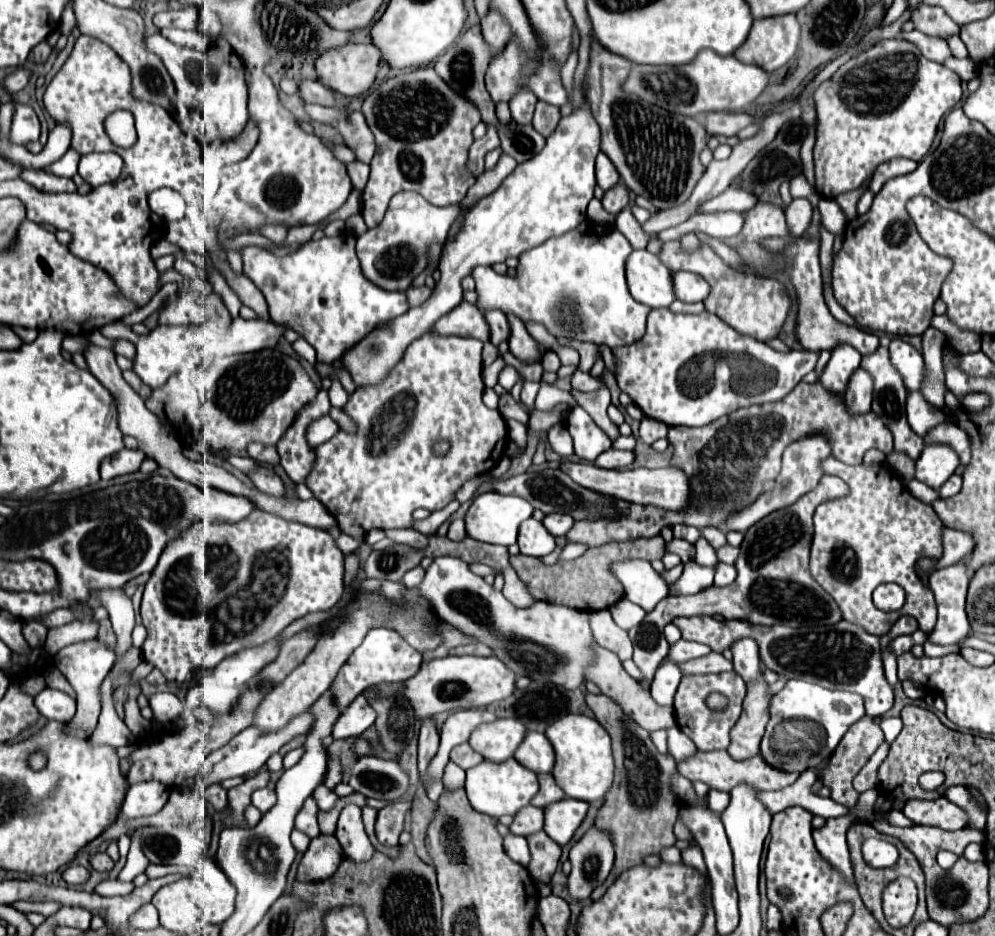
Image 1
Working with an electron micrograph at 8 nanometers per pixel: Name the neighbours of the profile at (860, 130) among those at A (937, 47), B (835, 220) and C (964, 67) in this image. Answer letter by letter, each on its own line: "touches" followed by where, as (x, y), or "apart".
A: touches (920, 52)
B: touches (827, 197)
C: touches (953, 71)

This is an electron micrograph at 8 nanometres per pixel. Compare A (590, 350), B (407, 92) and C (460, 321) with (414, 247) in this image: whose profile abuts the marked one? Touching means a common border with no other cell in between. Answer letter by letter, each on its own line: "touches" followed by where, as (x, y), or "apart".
A: apart
B: touches (415, 192)
C: apart

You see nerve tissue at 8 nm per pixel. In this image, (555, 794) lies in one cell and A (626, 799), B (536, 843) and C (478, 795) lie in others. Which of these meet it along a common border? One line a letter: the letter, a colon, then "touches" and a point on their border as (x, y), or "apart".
A: apart
B: apart
C: touches (537, 791)

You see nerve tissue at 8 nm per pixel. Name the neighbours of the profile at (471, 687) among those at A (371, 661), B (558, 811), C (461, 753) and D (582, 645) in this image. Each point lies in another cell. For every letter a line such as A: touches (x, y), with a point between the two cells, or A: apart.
A: touches (415, 673)
B: apart
C: apart
D: touches (505, 665)

